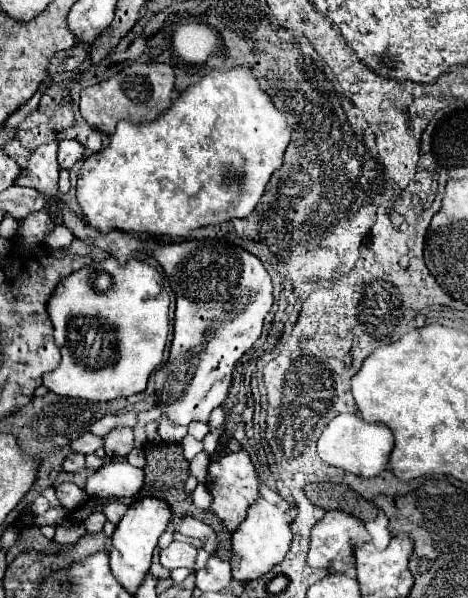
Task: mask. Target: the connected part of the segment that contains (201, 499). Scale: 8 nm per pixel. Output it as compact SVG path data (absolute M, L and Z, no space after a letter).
M198 484L196 490L192 492L192 504L196 510L208 510L210 502L212 502L212 496L208 494L208 488L204 484Z

